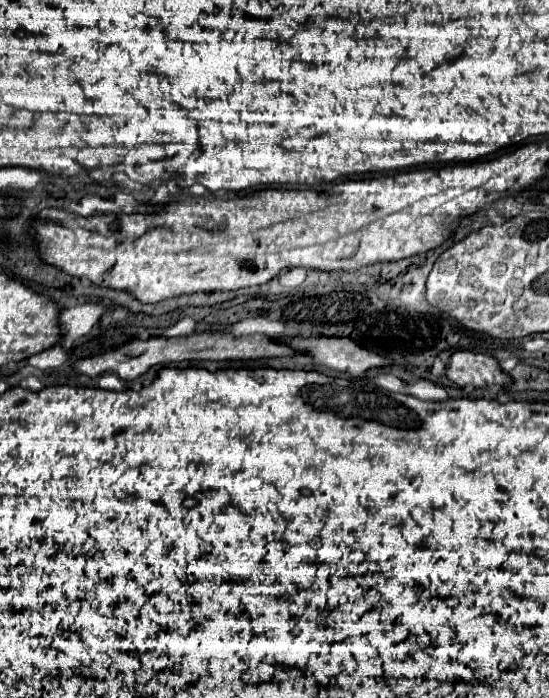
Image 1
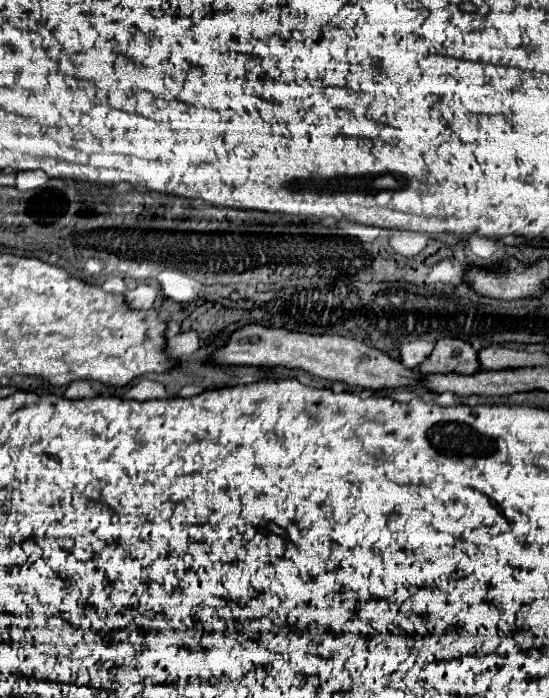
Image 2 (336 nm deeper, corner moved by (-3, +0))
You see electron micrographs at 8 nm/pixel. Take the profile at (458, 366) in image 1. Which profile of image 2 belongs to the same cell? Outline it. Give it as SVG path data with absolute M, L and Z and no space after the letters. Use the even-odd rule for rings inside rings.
M454 338L438 340L432 354L420 366L422 374L438 374L438 372L474 374L478 370L480 370L478 352L468 342Z

